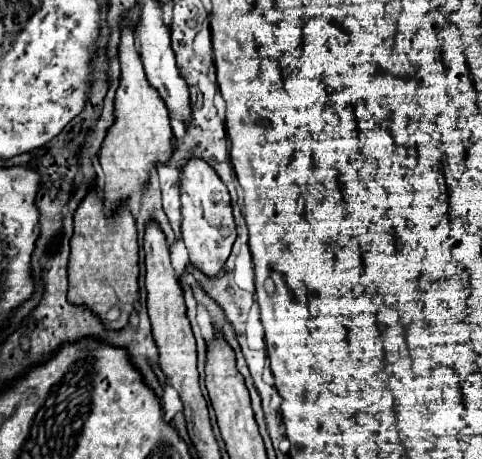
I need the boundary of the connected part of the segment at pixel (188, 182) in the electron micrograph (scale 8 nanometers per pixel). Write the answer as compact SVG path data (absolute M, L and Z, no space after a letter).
M191 159L185 161L183 173L181 173L181 213L183 213L183 223L181 223L181 239L189 251L191 263L207 277L217 277L225 261L231 253L231 247L237 237L235 221L233 221L233 211L229 203L229 191L225 183L219 179L219 175L203 163L203 159Z

